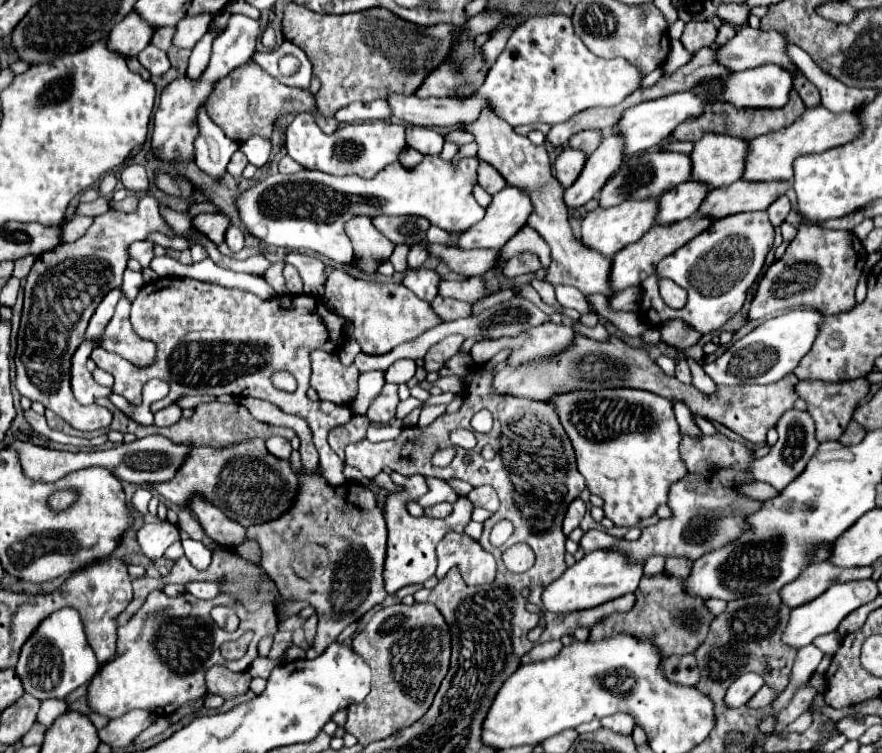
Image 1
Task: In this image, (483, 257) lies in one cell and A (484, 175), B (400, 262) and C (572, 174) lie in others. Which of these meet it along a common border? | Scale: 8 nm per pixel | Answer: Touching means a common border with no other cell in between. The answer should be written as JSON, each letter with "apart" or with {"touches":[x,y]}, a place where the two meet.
{"A":"apart","B":"apart","C":"apart"}

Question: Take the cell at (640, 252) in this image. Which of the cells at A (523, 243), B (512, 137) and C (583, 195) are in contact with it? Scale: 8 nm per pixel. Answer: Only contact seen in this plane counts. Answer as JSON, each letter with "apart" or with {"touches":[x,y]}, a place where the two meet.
{"A":"apart","B":{"touches":[609,276]},"C":"apart"}

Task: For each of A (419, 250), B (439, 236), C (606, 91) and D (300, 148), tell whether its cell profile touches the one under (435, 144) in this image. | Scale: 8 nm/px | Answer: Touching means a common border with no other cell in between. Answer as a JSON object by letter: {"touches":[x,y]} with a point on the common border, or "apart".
{"A":"apart","B":"apart","C":{"touches":[424,126]},"D":{"touches":[405,136]}}

